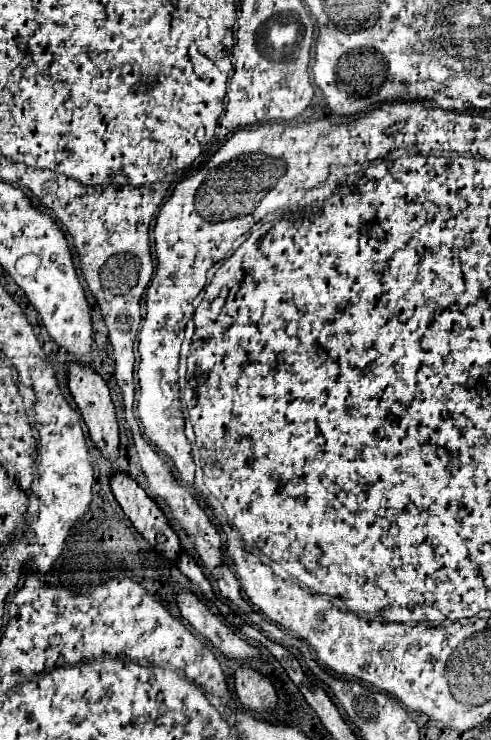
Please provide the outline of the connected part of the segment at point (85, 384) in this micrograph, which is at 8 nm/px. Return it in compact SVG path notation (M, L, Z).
M66 362L66 376L68 376L68 388L70 394L76 402L76 406L82 412L82 418L88 426L90 438L96 444L96 448L106 456L106 458L116 458L118 456L118 422L116 422L116 414L114 414L114 404L110 398L110 390L106 386L106 382L102 380L102 376L98 372L94 372L92 368L80 364L80 362Z

